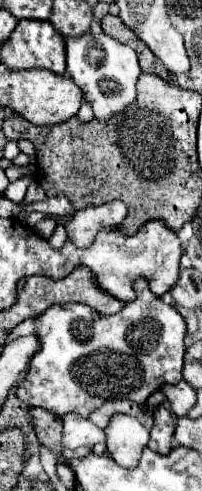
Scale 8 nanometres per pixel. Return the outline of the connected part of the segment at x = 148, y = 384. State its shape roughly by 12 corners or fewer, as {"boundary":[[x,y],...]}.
{"boundary":[[144,278],[48,308],[16,396],[62,418],[182,380],[186,322]]}

